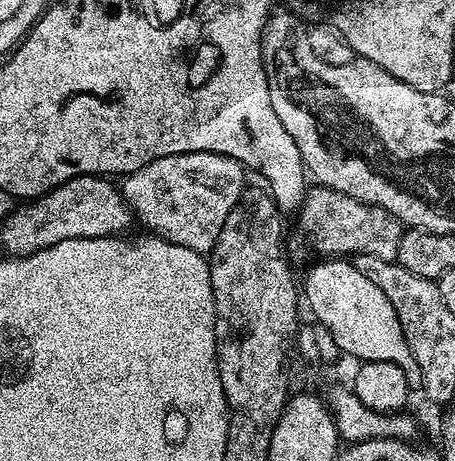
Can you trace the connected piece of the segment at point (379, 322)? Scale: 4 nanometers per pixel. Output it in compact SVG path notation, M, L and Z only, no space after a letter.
M328 257L316 262L309 269L305 281L302 281L302 295L306 297L315 322L327 329L341 354L350 355L356 361L390 361L391 364L404 367L412 354L401 321L394 305L387 300L386 293L358 270L351 260Z

